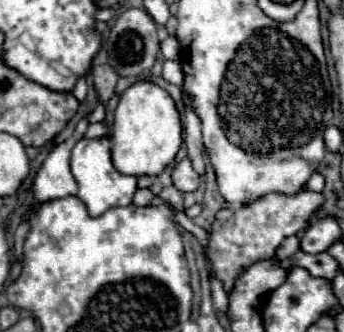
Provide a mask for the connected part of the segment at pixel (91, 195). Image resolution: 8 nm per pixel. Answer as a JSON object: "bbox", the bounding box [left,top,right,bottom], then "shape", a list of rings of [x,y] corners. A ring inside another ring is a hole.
{"bbox":[70,137,138,217],"shape":[[[106,137],[80,139],[80,143],[76,143],[76,147],[72,149],[70,167],[72,167],[72,175],[78,183],[78,197],[84,201],[84,205],[88,207],[88,213],[92,217],[102,215],[106,209],[126,207],[132,203],[134,191],[138,189],[138,177],[122,175],[114,169],[112,153],[110,153],[110,139],[106,139]]]}

